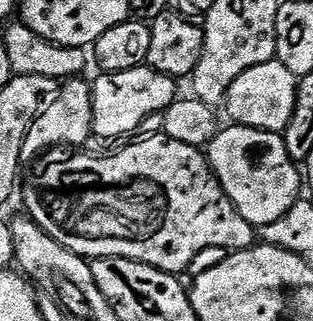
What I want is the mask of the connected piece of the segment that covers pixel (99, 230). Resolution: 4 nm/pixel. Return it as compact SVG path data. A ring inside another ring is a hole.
M164 133L151 134L141 139L143 142L134 142L131 146L126 146L123 150L118 150L115 154L110 154L107 158L97 158L94 154L82 154L86 152L78 152L71 162L54 162L47 168L46 174L38 174L35 178L30 178L26 182L26 187L21 187L20 198L26 201L25 213L33 218L34 223L44 232L48 232L48 236L52 236L52 240L56 240L60 244L64 244L64 248L68 248L72 252L76 252L82 258L93 260L95 258L127 258L128 260L136 260L143 262L149 266L154 266L157 270L163 270L175 276L181 275L181 270L186 270L205 250L222 250L221 252L233 252L236 250L249 250L256 242L256 227L248 220L244 220L244 216L240 216L240 212L232 204L232 200L224 192L224 188L220 184L220 180L214 175L207 155L203 153L199 147L189 146L181 143L179 140L170 139Z

